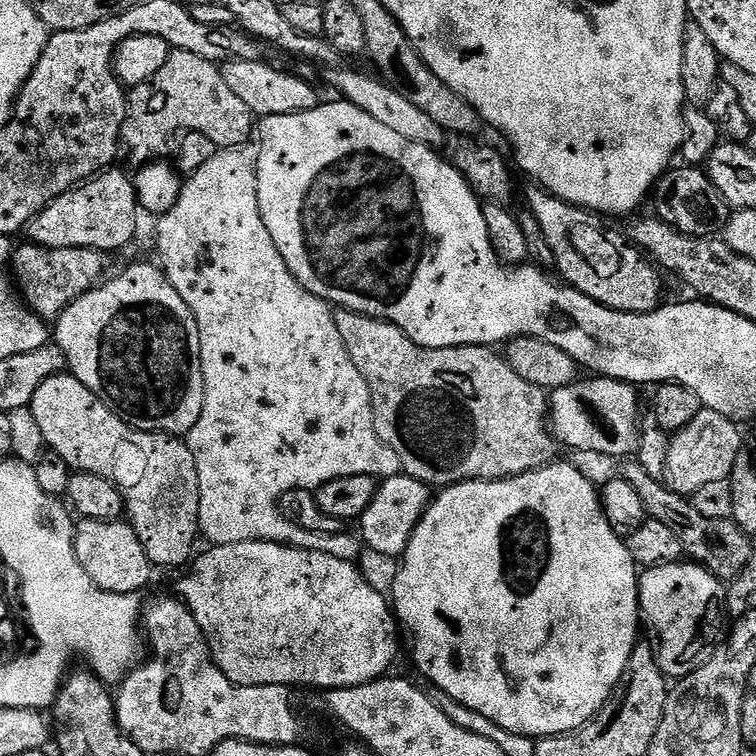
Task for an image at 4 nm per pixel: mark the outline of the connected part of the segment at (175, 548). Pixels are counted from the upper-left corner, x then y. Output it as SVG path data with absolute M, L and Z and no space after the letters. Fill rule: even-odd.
M71 374L46 378L46 382L38 386L38 394L34 394L30 407L42 430L45 445L51 451L57 452L73 470L98 474L119 490L127 519L152 565L157 569L183 569L193 559L192 547L200 536L200 487L194 454L183 439L167 436L165 432L144 432L141 428L133 428L123 415L109 408Z

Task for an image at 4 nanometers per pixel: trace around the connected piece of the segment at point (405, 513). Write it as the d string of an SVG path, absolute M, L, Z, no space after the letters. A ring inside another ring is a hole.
M385 476L379 481L374 502L360 515L358 527L364 540L380 556L403 557L406 546L430 503L429 485L413 476ZM429 492L429 496L428 496Z

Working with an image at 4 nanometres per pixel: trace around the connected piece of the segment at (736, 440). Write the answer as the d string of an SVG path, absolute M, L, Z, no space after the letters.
M701 410L698 418L690 422L669 439L670 452L666 458L663 479L672 491L680 496L692 497L709 482L722 482L734 470L734 462L742 451L737 421L728 420L722 414Z

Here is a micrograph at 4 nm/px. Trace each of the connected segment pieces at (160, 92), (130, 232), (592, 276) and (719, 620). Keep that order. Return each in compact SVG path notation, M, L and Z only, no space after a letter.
M179 50L169 51L166 66L154 74L149 84L139 84L137 88L131 89L128 98L128 117L124 123L124 134L122 137L126 156L133 160L133 165L143 166L165 159L168 147L177 139L178 134L197 132L206 135L217 146L221 148L233 148L239 144L247 144L254 136L254 117L246 102L226 86L226 78L223 71L217 65L211 64L206 58L198 54L190 54Z
M109 170L84 181L77 188L54 198L39 212L26 229L29 241L54 250L93 248L96 252L113 254L136 236L136 219L142 209L136 201L136 186L131 175Z
M532 186L529 190L526 206L538 218L554 252L556 268L561 272L559 275L571 287L594 298L594 302L619 312L652 312L661 307L661 273L657 265L623 231L603 224L608 222L597 213L567 204L539 186Z
M665 562L649 567L649 572L643 573L640 581L640 615L647 631L649 628L656 635L656 661L660 663L661 672L669 678L679 678L698 670L698 666L702 666L702 662L706 662L710 653L721 643L726 628L726 612L722 607L726 596L725 585L695 562L680 563Z

